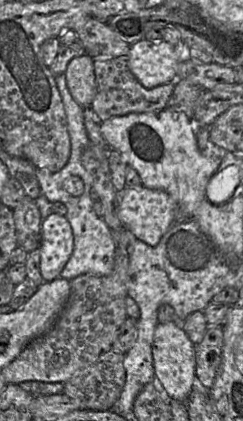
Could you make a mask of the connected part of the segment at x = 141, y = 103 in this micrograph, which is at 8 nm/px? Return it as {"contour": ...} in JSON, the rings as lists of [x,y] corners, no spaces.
{"contour":[[[127,56],[115,58],[95,57],[93,59],[97,91],[91,109],[99,122],[130,113],[160,112],[166,108],[174,90],[174,83],[146,89],[129,69]]]}

